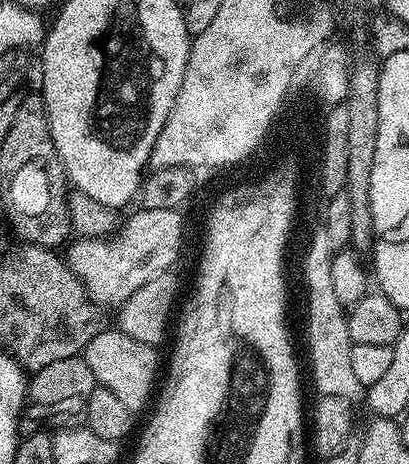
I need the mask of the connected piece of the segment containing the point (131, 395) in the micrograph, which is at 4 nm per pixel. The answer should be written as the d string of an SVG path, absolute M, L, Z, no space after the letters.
M104 328L89 340L83 349L82 357L89 364L89 372L93 372L96 383L113 392L125 408L139 412L152 401L151 389L155 386L155 353L156 347L141 344L141 340L133 340L133 336L125 336L118 328Z

